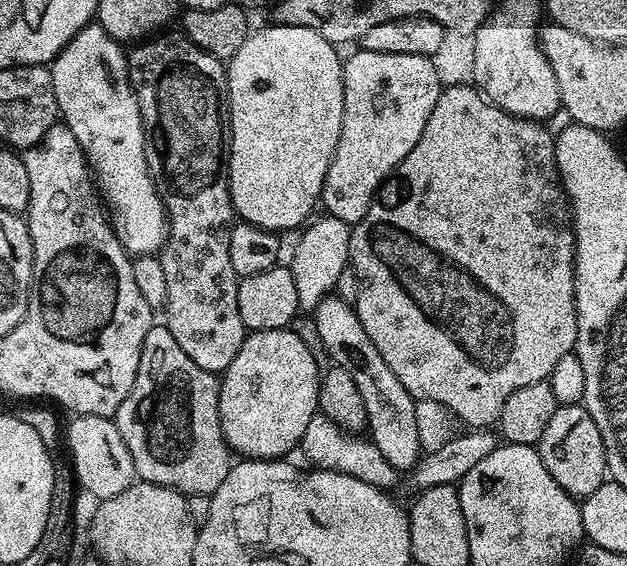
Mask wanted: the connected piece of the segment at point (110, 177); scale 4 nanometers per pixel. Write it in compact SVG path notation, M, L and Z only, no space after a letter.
M92 23L73 35L69 44L50 62L49 68L59 117L62 124L67 125L73 135L77 135L77 143L81 143L81 151L87 157L94 184L102 200L106 202L105 209L117 239L128 254L135 257L158 254L167 242L167 209L159 198L155 180L151 178L151 168L147 162L147 133L143 130L137 95L127 74L127 53L124 46L114 41L109 31L105 31L98 23Z

